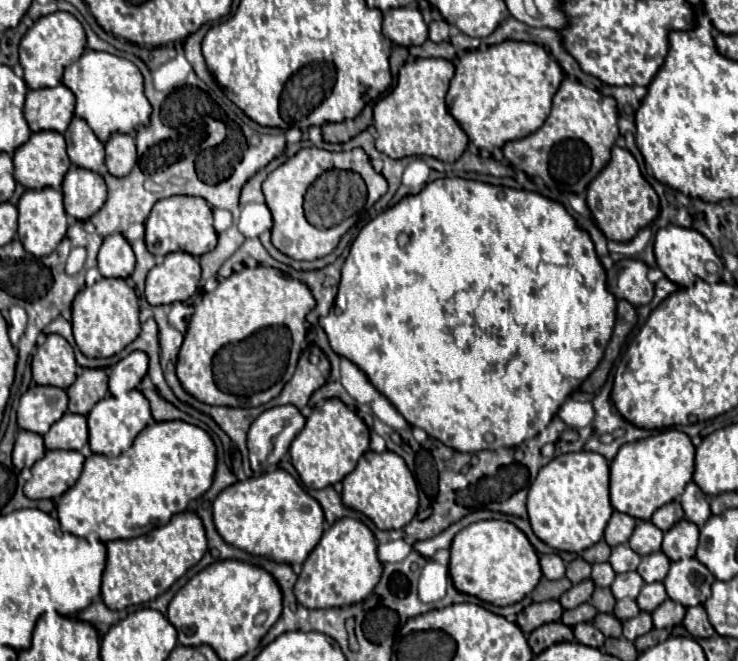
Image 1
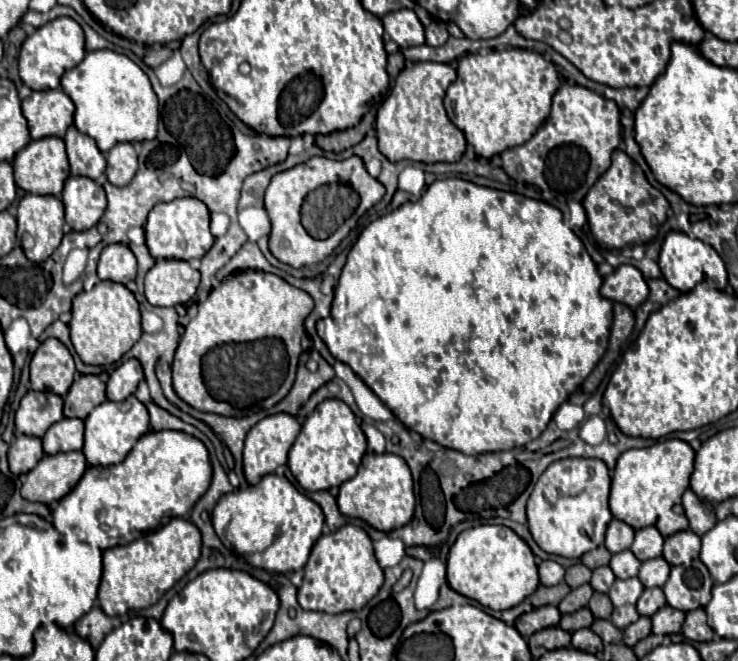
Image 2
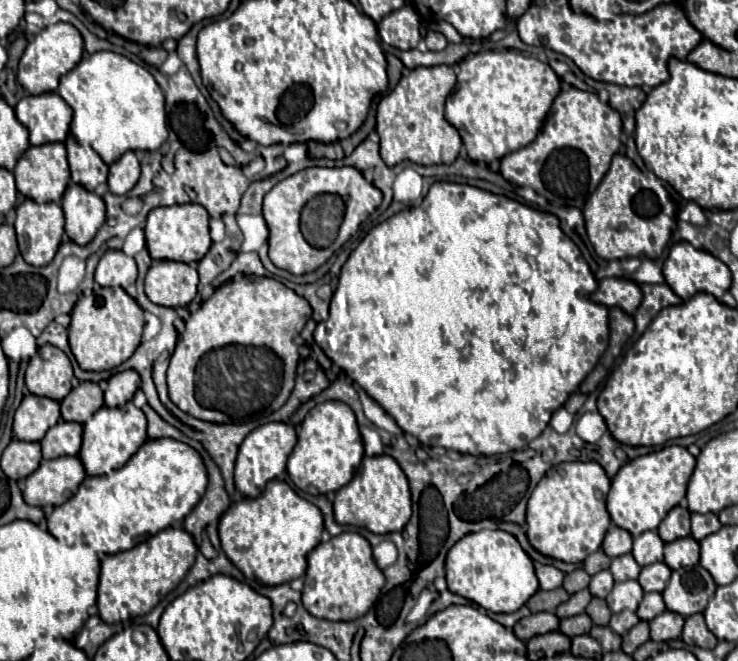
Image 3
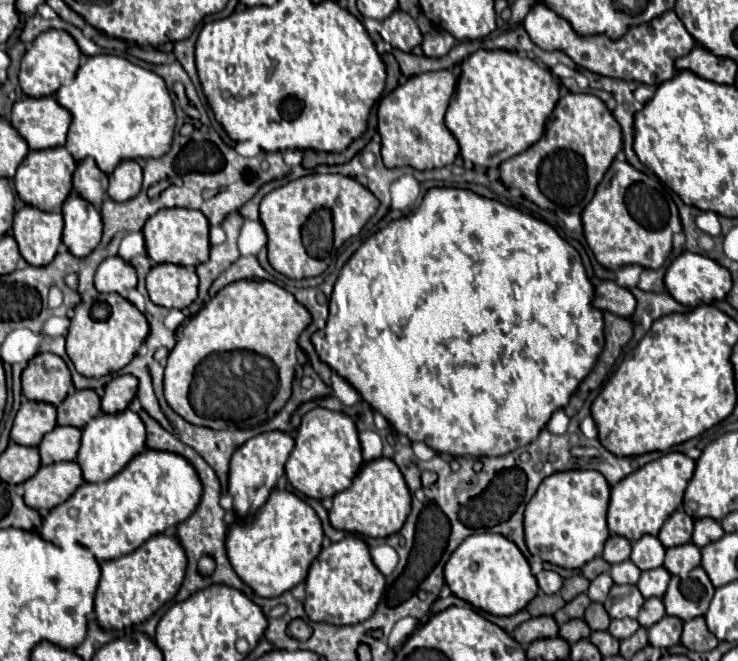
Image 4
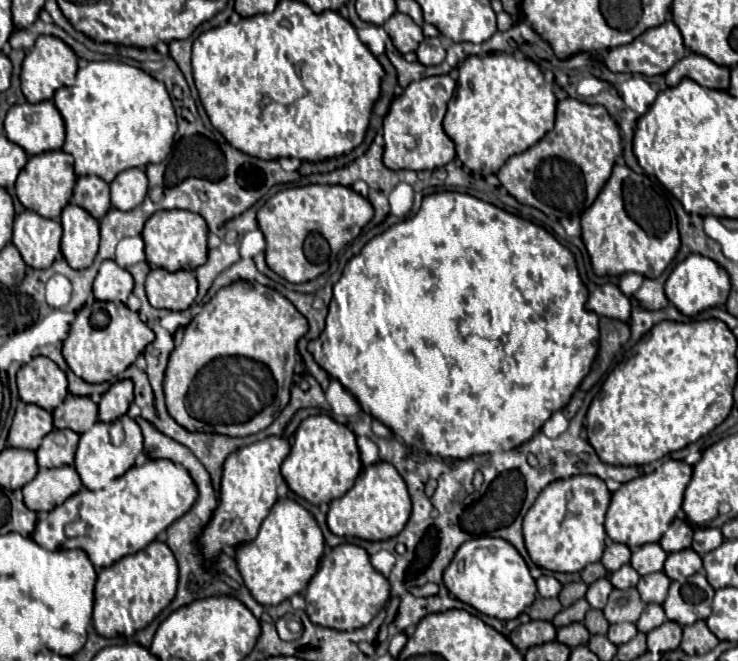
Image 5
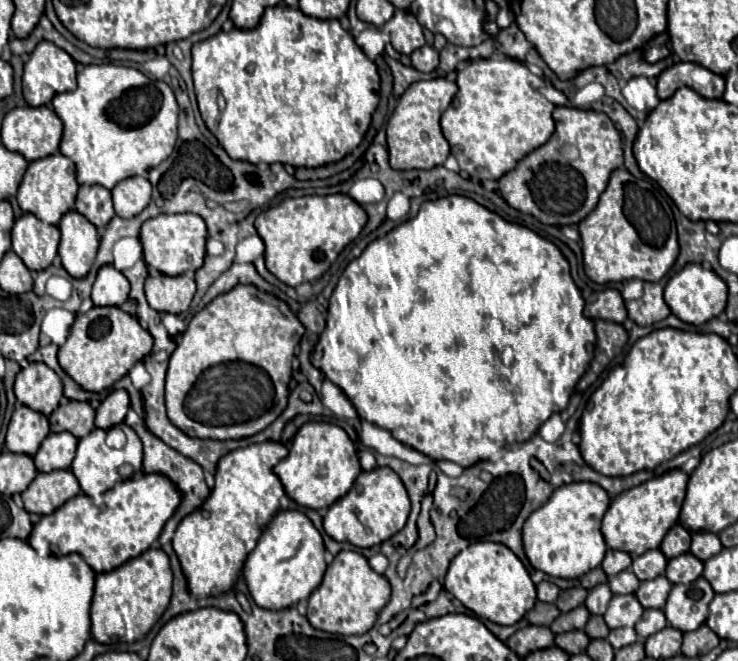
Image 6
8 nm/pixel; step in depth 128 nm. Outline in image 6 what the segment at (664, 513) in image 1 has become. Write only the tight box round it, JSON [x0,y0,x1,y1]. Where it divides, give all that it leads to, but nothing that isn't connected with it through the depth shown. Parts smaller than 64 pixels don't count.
[660,524,690,558]

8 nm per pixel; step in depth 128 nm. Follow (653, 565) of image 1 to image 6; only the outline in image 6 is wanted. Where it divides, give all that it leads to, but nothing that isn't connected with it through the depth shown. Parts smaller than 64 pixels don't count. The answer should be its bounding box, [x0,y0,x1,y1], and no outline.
[636,576,672,608]

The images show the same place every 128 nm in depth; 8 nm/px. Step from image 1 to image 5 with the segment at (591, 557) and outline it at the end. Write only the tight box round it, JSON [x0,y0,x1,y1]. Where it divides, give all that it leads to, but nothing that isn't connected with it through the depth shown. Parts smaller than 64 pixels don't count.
[580,562,608,584]

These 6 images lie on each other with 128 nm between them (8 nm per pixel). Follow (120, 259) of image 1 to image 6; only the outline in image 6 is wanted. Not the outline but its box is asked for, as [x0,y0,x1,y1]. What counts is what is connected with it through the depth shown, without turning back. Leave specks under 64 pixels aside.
[92,266,130,306]

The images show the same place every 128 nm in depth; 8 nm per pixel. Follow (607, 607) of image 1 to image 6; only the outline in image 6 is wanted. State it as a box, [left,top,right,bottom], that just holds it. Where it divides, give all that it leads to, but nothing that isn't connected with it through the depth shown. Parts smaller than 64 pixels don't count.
[584,616,610,640]

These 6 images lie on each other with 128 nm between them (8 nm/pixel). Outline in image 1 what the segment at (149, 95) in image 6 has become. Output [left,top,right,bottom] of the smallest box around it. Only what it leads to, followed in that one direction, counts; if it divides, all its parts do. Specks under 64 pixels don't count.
[62,50,152,142]

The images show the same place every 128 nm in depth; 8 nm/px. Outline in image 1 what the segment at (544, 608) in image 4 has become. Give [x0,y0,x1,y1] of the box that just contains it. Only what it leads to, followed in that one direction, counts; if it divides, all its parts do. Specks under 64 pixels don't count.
[532,578,572,602]

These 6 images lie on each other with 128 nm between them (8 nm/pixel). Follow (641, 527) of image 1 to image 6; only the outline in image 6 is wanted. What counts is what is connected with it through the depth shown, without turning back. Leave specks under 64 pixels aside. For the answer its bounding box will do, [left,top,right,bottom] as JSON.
[630,550,668,580]

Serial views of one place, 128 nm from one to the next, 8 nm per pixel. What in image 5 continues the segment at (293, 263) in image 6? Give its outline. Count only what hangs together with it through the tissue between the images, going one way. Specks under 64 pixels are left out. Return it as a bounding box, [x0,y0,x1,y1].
[258,186,374,284]

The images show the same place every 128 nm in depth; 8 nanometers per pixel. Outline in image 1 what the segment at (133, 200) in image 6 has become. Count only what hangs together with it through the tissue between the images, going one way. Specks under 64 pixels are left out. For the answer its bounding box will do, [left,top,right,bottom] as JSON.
[106,134,136,178]

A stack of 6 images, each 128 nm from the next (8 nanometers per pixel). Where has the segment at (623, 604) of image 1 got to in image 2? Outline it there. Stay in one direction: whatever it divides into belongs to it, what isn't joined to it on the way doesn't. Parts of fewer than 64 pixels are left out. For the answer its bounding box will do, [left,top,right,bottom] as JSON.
[610,606,640,630]

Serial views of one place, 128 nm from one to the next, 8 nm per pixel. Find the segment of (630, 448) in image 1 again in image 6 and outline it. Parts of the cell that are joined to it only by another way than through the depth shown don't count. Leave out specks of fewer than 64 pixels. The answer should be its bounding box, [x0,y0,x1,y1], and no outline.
[602,470,688,556]

